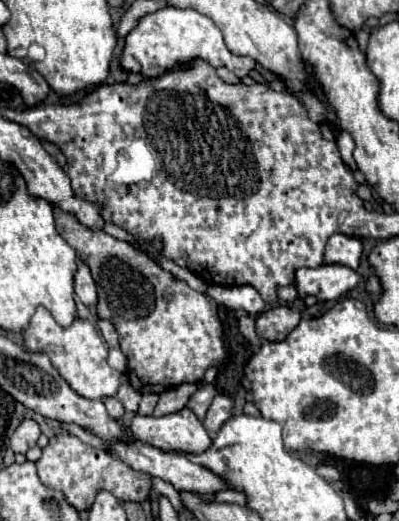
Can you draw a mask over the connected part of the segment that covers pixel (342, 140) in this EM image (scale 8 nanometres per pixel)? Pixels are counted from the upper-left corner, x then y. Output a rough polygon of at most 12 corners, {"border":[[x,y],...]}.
{"border":[[340,131],[336,137],[342,161],[348,169],[356,171],[352,159],[352,135]]}

